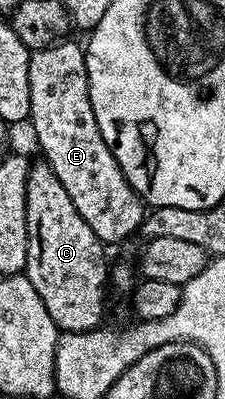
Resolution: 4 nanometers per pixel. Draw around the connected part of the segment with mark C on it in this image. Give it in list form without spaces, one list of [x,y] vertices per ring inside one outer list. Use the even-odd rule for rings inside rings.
[[[33,162],[28,168],[26,177],[26,229],[28,230],[28,252],[23,274],[27,275],[30,285],[38,289],[38,297],[42,297],[42,305],[46,305],[46,313],[56,322],[57,328],[64,333],[83,333],[95,331],[101,326],[100,318],[104,315],[104,286],[110,283],[110,267],[104,264],[105,244],[86,225],[82,213],[74,209],[74,201],[70,201],[70,193],[66,193],[66,185],[58,181],[58,173],[48,163]]]

